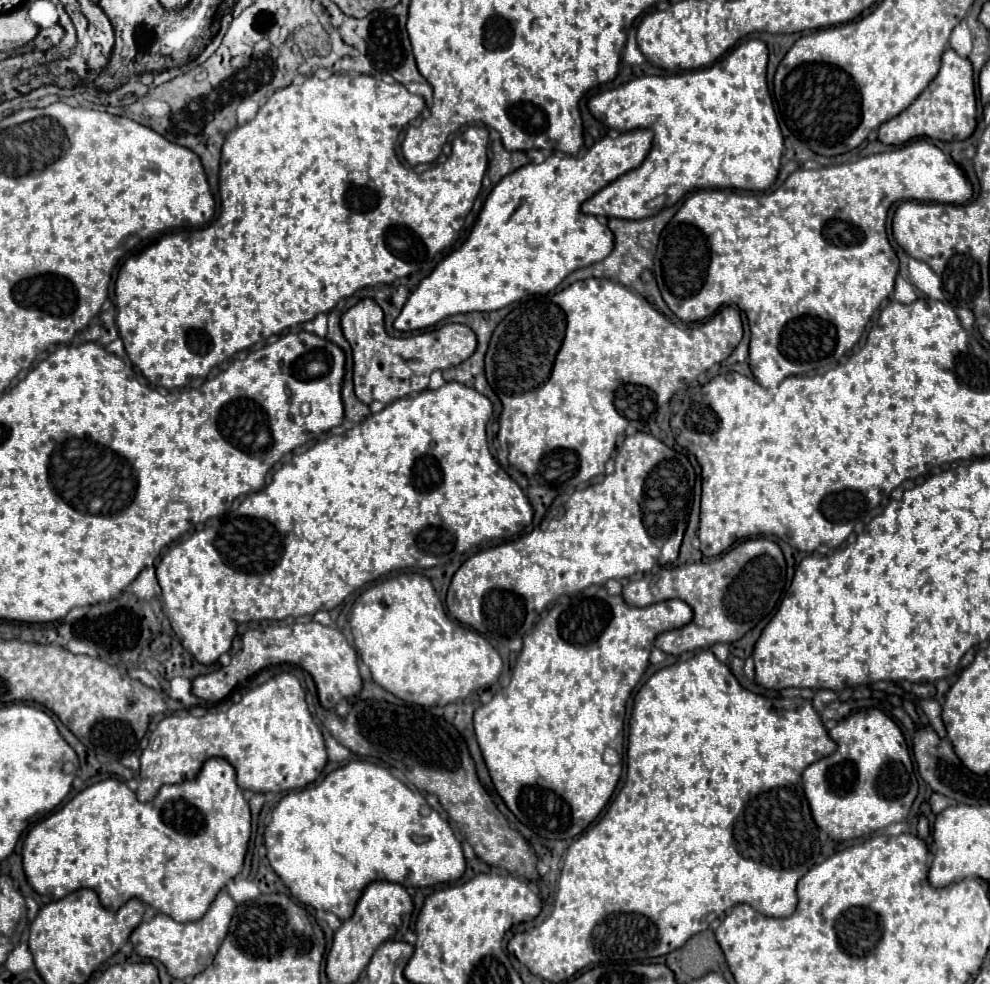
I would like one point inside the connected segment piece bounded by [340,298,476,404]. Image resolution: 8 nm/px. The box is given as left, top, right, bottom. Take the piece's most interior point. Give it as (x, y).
(385, 369)

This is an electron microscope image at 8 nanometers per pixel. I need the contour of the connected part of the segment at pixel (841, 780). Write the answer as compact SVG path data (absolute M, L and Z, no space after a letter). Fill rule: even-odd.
M872 708L850 714L828 734L838 744L836 752L810 764L802 774L804 794L818 828L832 840L852 840L902 822L918 794L918 782L900 728Z

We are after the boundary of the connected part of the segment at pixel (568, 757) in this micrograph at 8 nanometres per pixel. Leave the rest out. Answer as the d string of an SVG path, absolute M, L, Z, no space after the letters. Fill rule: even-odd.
M592 586L592 588L584 590L584 592L578 592L578 594L572 594L572 596L562 596L558 600L558 604L548 612L546 618L536 618L534 628L526 636L522 636L523 646L518 654L511 651L509 640L504 640L498 646L492 644L498 650L504 662L502 676L500 676L496 684L488 686L490 688L482 691L480 703L479 700L473 699L474 692L470 692L466 698L460 698L456 702L466 700L466 702L472 702L476 708L480 705L478 710L474 712L474 732L476 732L476 740L480 744L486 768L490 772L490 778L492 778L492 784L494 784L496 792L500 794L504 804L510 808L510 812L524 826L528 826L532 832L536 832L542 838L574 838L574 836L582 834L588 828L588 824L600 814L600 810L608 804L608 800L610 800L610 796L612 796L612 792L614 792L614 788L616 788L622 774L621 762L626 700L632 694L634 686L640 682L640 678L642 678L642 674L644 674L644 670L648 666L648 656L650 656L650 650L654 646L654 638L660 632L686 626L690 620L692 620L690 606L686 602L678 600L678 598L656 602L656 604L650 604L650 606L644 606L644 608L636 608L636 606L628 606L622 596L610 596L604 586Z

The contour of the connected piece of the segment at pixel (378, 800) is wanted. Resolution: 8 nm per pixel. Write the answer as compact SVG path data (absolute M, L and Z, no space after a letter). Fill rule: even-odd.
M350 760L346 766L330 772L320 784L290 792L278 802L264 832L268 862L292 896L316 910L332 912L340 920L350 918L362 890L370 882L388 880L416 888L454 882L466 868L460 842L456 840L450 824L438 812L432 810L430 816L422 816L422 804L426 804L424 796L410 790L387 768L366 760ZM412 836L424 836L426 842L416 844Z

